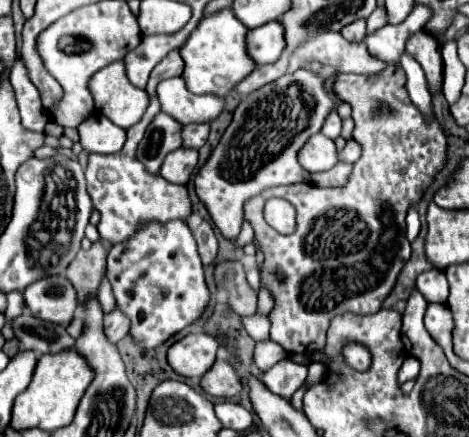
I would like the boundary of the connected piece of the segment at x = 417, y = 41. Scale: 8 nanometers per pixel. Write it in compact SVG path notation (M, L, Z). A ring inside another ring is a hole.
M412 33L406 43L406 53L410 53L422 65L430 93L438 93L442 83L442 55L438 41L428 33Z

